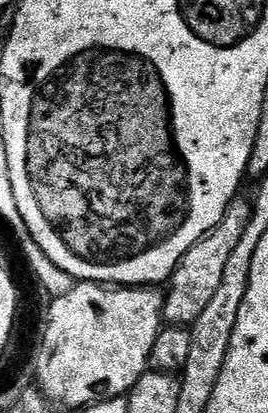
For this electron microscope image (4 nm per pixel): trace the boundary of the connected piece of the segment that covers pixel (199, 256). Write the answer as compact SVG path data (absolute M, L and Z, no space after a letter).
M237 197L226 209L222 221L214 225L214 229L208 235L190 245L178 261L172 278L166 287L164 296L164 317L163 322L168 325L190 325L198 321L198 317L206 310L206 304L214 297L214 292L220 288L222 273L226 264L230 261L230 253L234 253L238 241L242 241L242 233L246 233L246 225L250 225L252 216L251 198Z

